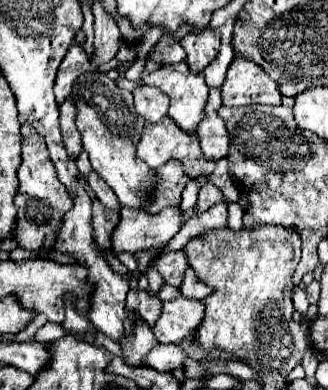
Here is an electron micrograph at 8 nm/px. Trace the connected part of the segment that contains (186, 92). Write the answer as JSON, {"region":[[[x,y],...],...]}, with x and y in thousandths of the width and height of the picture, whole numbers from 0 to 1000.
{"region":[[[540,162],[454,187],[448,197],[436,197],[436,213],[497,228],[521,254],[515,300],[564,341],[601,341],[601,321],[619,305],[619,279],[637,244],[619,187],[595,192],[570,177],[570,162]]]}

